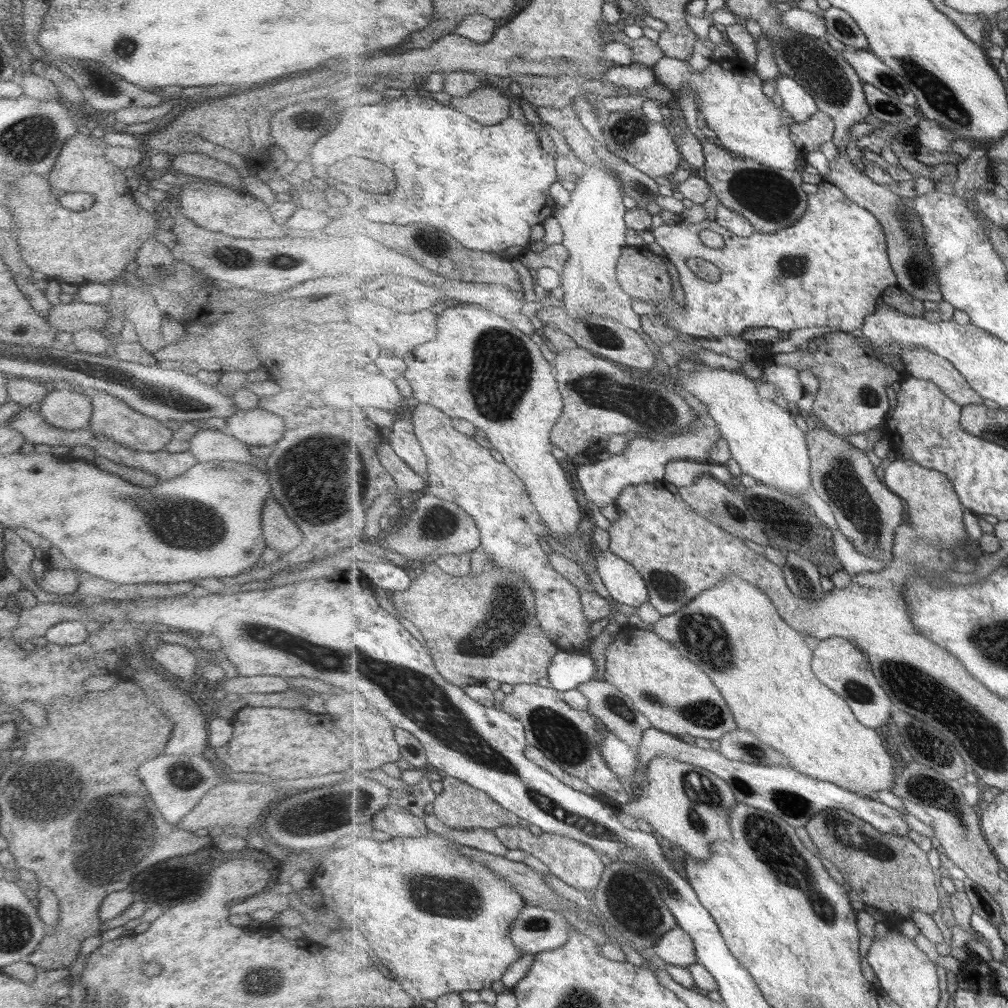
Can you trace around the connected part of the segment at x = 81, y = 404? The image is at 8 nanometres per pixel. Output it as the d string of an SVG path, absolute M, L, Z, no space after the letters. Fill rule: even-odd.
M51 387L40 400L38 413L47 425L75 431L88 427L91 411L88 396L73 389Z

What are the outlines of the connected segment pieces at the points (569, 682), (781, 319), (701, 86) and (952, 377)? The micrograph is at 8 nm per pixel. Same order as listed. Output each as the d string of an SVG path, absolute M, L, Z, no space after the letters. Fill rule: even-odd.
M559 651L550 666L548 680L559 692L579 688L596 678L598 666L591 654L583 651Z
M821 180L818 184L818 191L815 194L808 195L808 210L805 213L805 216L801 218L798 223L795 223L791 228L785 228L785 230L777 230L773 234L765 234L763 232L756 232L753 236L749 238L741 238L733 232L727 231L723 228L716 220L709 221L704 219L699 223L685 223L678 222L675 224L663 224L660 227L652 230L651 233L656 238L657 244L659 244L668 260L676 266L677 271L679 272L679 281L682 285L682 291L684 292L685 300L685 309L680 311L677 309L677 303L673 298L662 300L660 303L655 303L659 314L663 315L668 322L668 325L675 330L680 330L685 334L691 335L692 337L703 337L709 338L711 336L723 336L725 334L730 334L731 336L741 336L745 330L749 328L776 328L781 332L791 332L795 329L800 328L811 328L811 326L830 326L833 328L838 328L839 331L856 331L864 327L864 322L867 316L871 316L876 311L876 302L877 298L882 296L882 292L890 286L898 284L898 278L894 268L892 267L890 256L888 253L888 242L886 239L886 232L883 229L883 226L880 224L880 221L877 220L876 216L869 212L863 205L857 204L856 201L851 200L838 186L831 184L827 181ZM704 230L713 231L722 236L724 240L723 248L709 248L703 244L701 240L701 232ZM689 258L705 258L713 264L717 264L723 272L723 280L719 284L715 284L713 288L708 286L704 281L699 280L699 276L693 274L693 270L687 266L687 260Z
M664 56L654 66L654 71L657 80L674 93L677 98L679 98L685 86L689 86L693 90L693 96L700 106L703 123L717 134L720 143L725 149L729 149L736 156L756 160L771 168L791 171L797 170L801 150L792 139L792 124L796 120L783 108L783 105L778 109L771 97L763 94L764 81L757 74L756 66L751 66L739 58L714 60L699 73L686 60L677 60L670 56Z
M921 346L903 350L902 355L910 375L932 380L951 400L962 407L967 404L988 404L980 392L977 392L957 367L944 356Z

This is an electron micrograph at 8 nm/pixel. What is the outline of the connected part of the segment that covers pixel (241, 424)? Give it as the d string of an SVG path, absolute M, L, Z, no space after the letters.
M259 407L235 411L233 416L225 419L225 427L222 429L225 435L239 440L242 444L260 448L273 446L281 438L283 430L283 418Z

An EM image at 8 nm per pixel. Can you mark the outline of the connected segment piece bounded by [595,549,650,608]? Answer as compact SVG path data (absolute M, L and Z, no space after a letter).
M608 549L599 553L595 565L598 575L616 602L635 608L650 602L648 584L633 564Z

